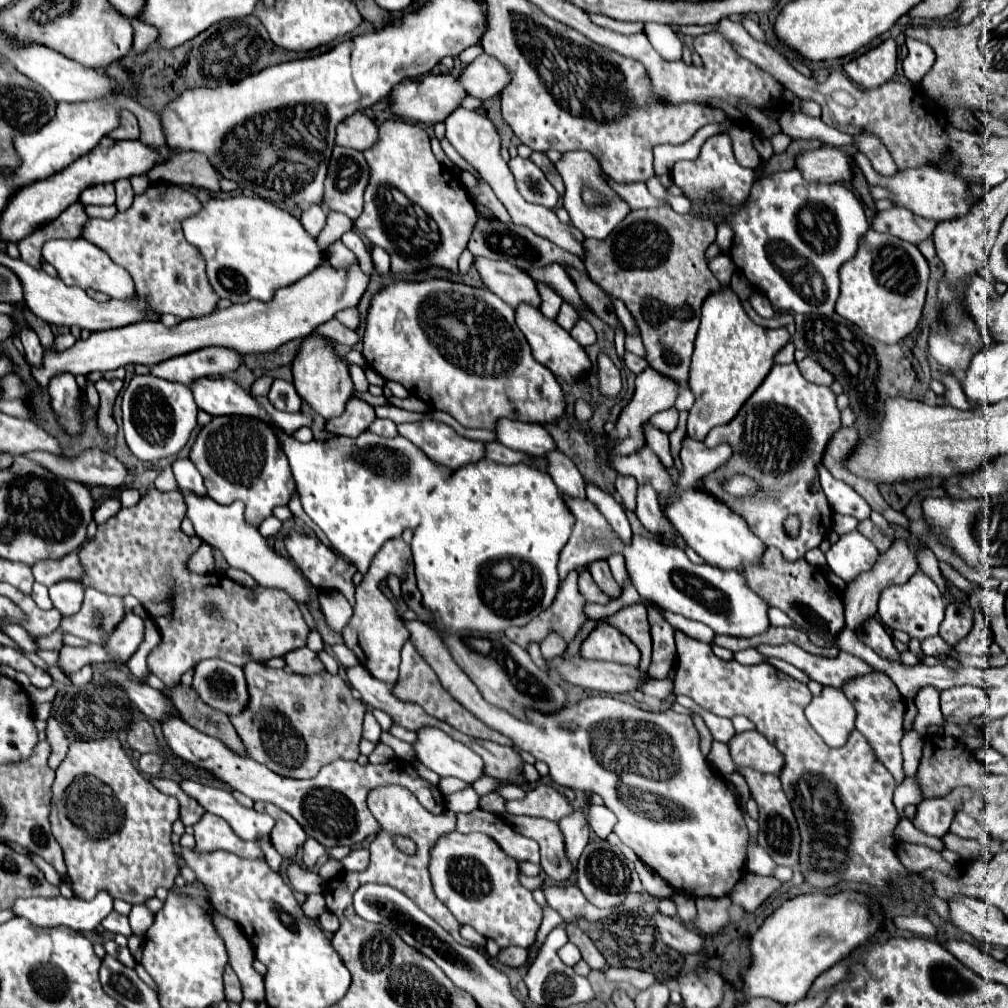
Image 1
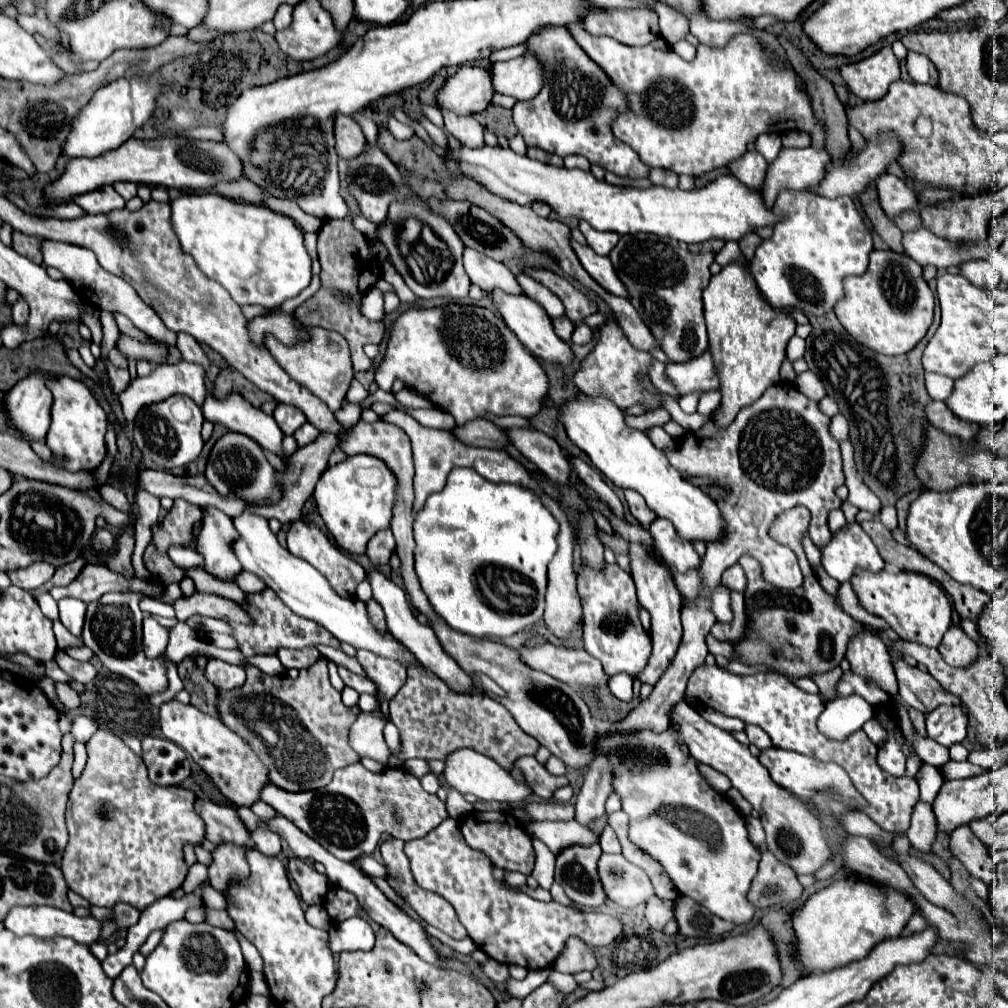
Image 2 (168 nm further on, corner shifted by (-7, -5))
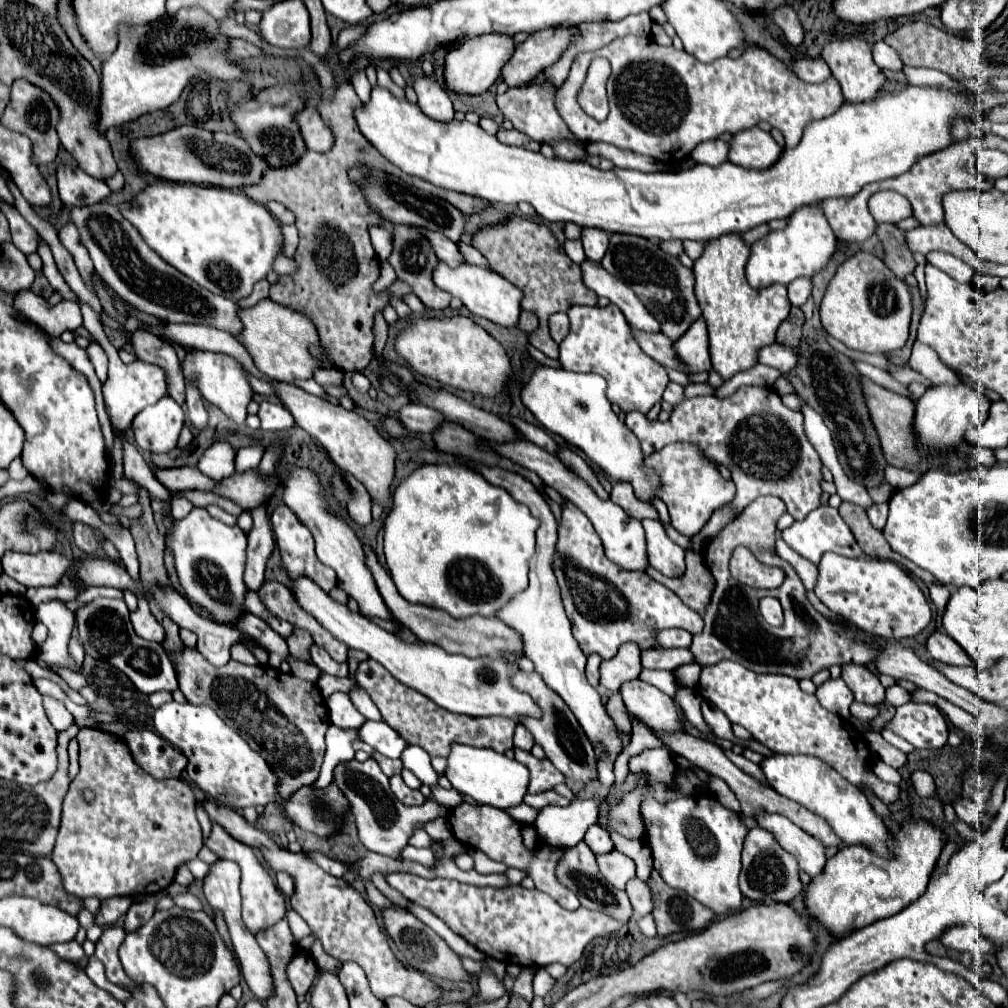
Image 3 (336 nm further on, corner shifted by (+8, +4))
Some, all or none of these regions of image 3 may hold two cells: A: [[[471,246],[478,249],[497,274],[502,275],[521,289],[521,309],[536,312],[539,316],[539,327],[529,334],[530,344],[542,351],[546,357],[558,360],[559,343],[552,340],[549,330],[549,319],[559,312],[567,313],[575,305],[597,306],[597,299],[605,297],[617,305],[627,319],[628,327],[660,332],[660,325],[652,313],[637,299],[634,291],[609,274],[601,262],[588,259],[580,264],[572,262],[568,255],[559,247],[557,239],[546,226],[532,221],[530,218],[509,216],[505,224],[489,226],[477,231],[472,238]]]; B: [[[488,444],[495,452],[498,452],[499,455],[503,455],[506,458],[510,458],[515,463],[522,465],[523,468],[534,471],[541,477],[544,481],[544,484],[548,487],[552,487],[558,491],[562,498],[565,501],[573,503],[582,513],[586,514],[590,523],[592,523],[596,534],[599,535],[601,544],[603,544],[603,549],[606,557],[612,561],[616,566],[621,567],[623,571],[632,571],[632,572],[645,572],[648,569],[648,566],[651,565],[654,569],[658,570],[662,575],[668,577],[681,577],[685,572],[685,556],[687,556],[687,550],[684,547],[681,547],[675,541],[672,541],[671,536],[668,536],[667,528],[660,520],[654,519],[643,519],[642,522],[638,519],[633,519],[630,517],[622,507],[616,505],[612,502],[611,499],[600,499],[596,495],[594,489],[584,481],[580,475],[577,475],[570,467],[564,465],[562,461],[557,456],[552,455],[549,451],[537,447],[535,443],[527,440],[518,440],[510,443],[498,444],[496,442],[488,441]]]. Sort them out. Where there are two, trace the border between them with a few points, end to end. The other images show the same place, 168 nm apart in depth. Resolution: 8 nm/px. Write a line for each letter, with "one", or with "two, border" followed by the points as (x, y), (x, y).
A: two, border (579, 264), (583, 283), (598, 297)
B: two, border (642, 522), (641, 525), (645, 535), (647, 556), (650, 564)

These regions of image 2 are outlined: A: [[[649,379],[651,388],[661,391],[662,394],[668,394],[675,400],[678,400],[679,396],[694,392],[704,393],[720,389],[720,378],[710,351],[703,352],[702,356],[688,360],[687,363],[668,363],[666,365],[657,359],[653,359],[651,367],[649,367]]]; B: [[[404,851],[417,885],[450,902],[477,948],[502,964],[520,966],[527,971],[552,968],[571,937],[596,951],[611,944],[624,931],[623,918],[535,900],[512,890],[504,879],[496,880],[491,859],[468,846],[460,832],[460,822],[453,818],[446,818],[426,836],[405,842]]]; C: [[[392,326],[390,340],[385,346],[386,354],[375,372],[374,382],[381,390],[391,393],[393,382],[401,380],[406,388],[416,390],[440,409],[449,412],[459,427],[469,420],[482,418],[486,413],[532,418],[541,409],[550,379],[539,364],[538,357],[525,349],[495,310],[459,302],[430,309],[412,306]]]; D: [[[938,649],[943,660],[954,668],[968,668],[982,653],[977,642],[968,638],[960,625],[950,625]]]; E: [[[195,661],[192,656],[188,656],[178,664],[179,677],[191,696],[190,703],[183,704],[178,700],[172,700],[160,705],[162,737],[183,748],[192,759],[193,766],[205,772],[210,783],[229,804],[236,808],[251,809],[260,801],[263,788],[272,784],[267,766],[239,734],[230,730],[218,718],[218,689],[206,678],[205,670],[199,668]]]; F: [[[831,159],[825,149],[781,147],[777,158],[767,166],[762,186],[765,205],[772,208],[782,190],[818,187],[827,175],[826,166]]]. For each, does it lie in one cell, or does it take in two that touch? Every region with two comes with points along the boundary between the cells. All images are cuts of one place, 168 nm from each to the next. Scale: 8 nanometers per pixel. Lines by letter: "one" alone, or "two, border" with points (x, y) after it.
A: two, border (666, 365), (665, 374), (674, 384), (679, 395)
B: one
C: one
D: one
E: two, border (190, 702), (200, 711), (217, 718)
F: one

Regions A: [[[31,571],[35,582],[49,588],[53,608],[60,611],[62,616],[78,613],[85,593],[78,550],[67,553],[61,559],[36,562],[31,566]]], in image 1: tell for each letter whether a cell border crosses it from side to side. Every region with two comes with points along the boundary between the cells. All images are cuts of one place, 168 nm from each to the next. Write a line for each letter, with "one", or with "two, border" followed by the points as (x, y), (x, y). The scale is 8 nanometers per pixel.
A: two, border (80, 580), (66, 578), (54, 582), (48, 587)

